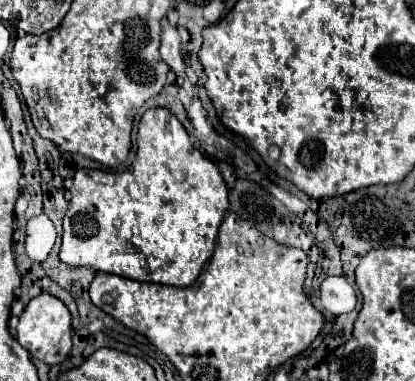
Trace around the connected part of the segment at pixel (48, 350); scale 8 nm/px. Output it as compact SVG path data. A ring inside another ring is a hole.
M37 295L29 301L25 311L19 317L17 325L17 341L21 347L29 351L33 359L41 359L49 365L63 363L73 349L73 329L71 329L71 313L63 301L53 295Z

